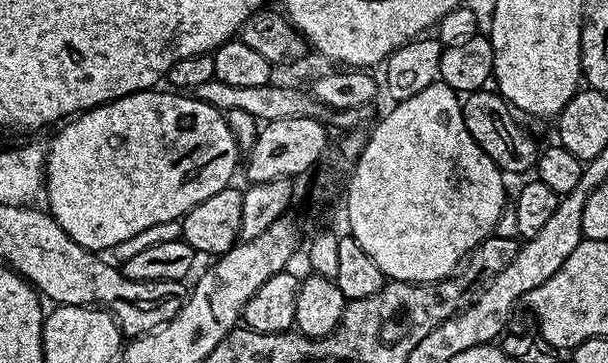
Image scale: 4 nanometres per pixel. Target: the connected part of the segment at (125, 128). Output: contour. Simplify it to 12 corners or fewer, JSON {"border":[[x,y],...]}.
{"border":[[179,91],[46,146],[49,212],[111,251],[232,184],[235,133]]}

